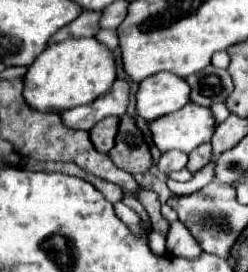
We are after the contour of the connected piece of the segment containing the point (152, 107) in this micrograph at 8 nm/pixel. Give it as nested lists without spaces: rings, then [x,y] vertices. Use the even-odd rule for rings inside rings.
[[[171,72],[149,76],[137,90],[137,112],[149,122],[181,110],[189,102],[189,84]]]

